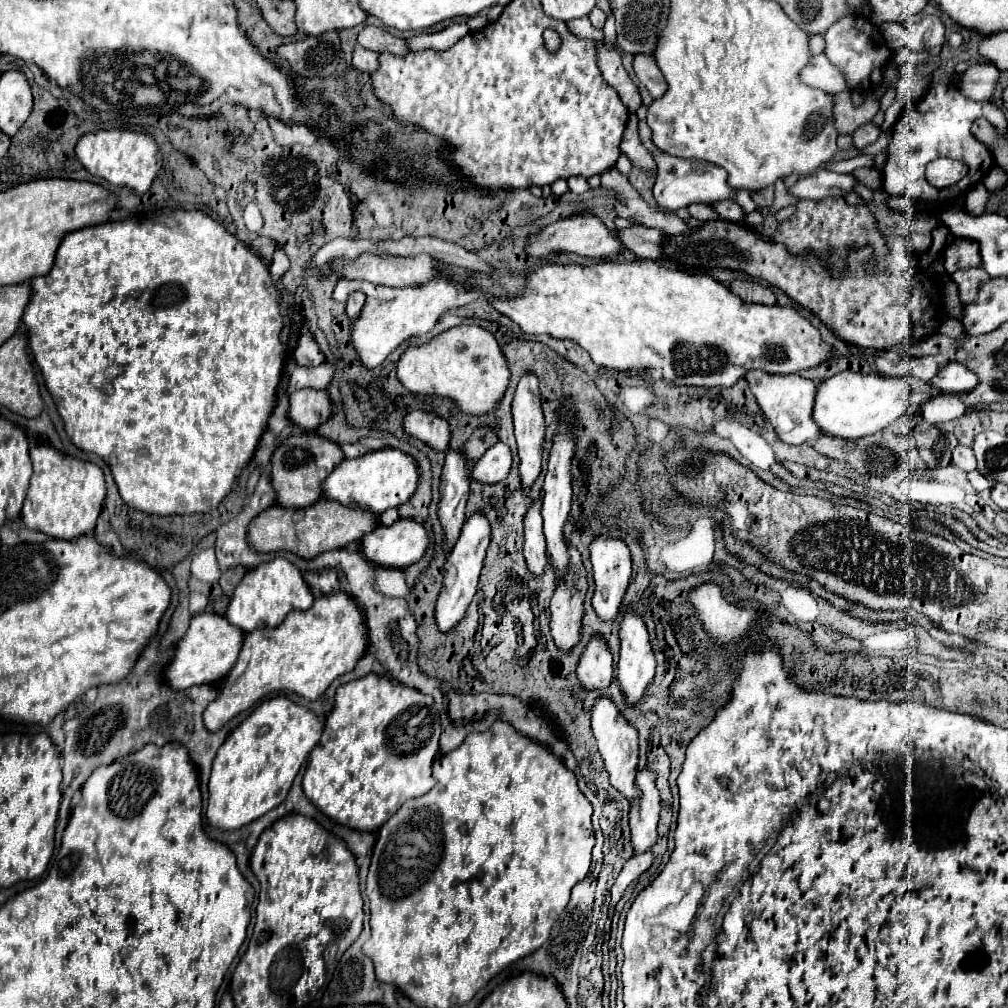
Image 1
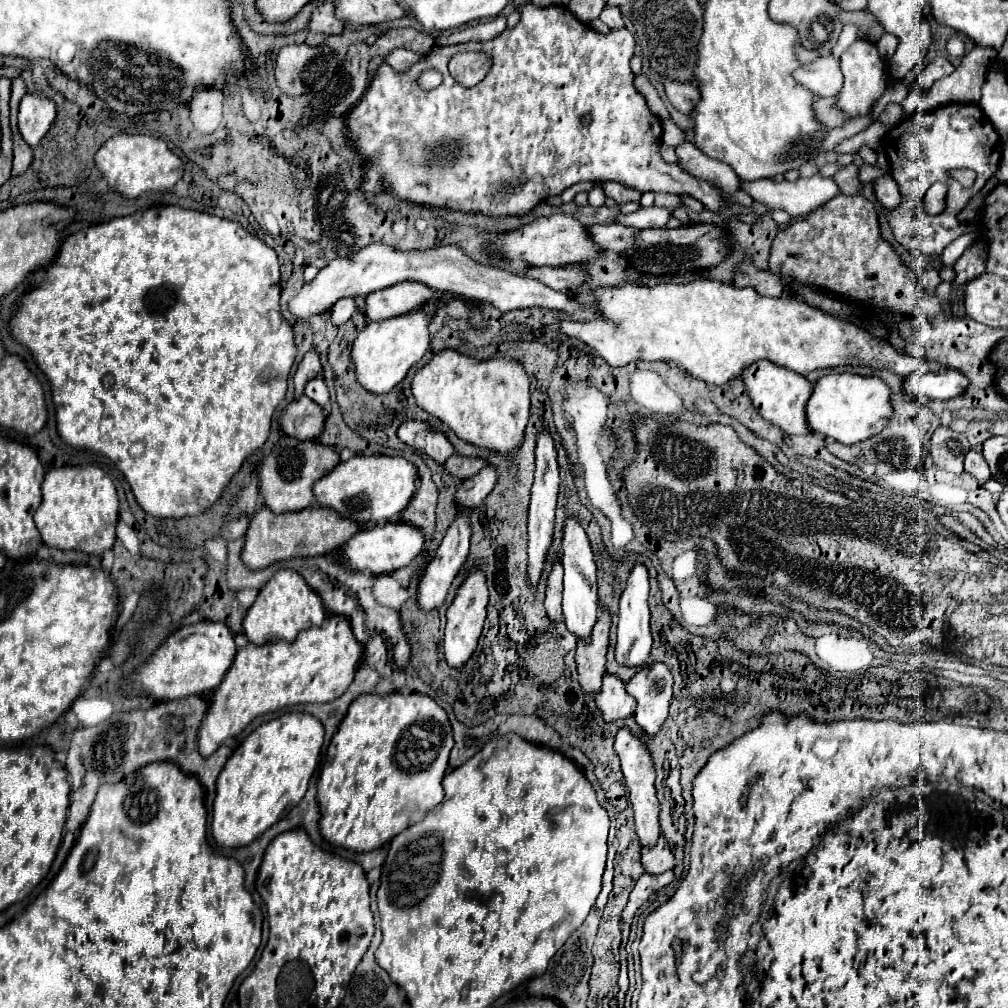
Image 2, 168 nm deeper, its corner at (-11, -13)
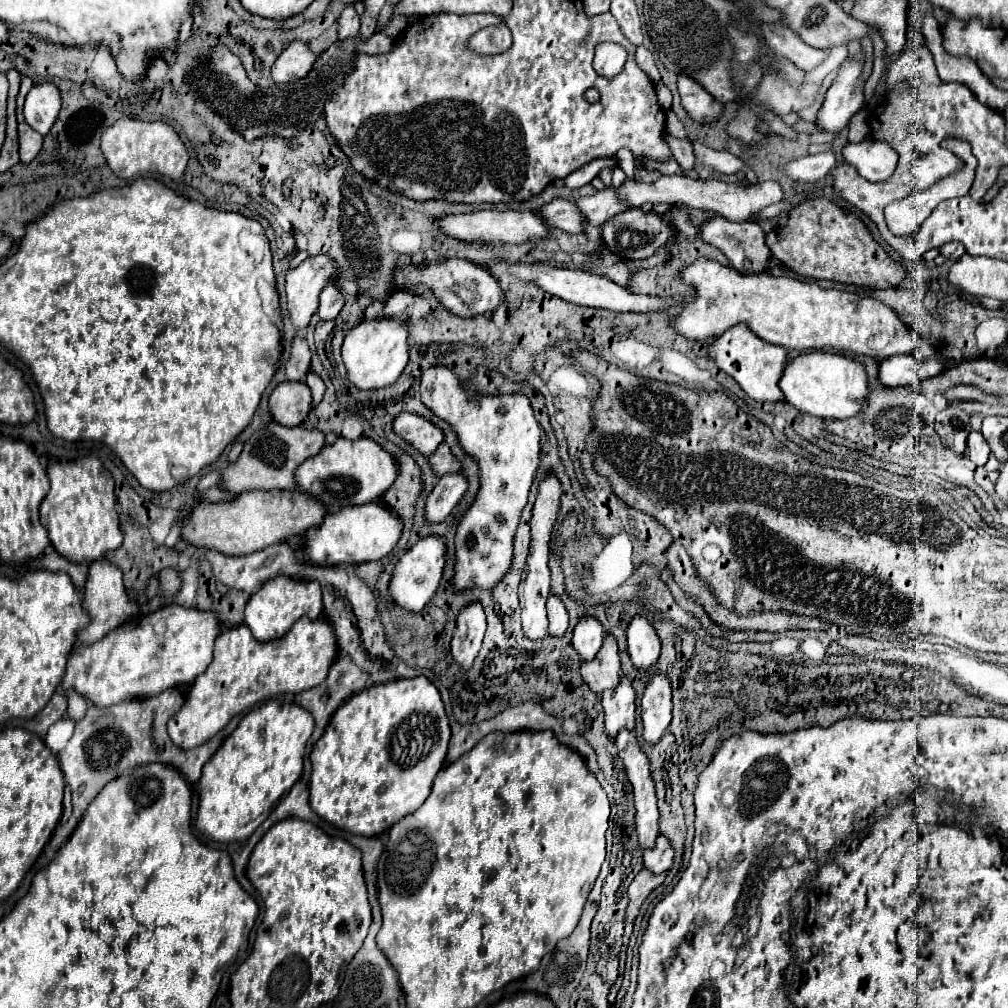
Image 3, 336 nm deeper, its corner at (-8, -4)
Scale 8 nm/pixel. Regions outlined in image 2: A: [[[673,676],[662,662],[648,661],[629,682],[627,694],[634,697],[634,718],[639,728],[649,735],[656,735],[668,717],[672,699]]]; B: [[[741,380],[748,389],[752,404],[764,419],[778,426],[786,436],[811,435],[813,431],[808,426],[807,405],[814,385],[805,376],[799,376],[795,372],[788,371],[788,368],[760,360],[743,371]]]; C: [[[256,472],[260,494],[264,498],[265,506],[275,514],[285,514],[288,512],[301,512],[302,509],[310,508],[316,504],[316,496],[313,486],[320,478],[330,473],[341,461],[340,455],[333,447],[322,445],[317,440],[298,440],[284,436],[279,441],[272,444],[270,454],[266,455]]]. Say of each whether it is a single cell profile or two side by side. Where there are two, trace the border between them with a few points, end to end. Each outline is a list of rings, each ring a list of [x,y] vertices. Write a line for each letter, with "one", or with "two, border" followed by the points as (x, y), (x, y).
A: one
B: one
C: one

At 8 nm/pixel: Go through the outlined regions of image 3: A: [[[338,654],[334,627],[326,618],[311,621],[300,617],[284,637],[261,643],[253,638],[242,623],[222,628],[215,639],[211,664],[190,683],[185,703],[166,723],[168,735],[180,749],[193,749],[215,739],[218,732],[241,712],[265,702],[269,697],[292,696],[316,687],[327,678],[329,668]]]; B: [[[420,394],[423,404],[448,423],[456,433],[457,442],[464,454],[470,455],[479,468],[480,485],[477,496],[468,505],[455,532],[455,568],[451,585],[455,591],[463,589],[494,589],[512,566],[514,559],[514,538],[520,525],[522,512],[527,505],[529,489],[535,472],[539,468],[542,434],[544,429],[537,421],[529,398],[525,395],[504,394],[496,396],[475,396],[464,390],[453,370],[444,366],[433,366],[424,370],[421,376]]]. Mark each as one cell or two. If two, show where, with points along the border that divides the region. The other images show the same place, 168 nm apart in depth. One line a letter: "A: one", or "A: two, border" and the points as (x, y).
A: one
B: one

